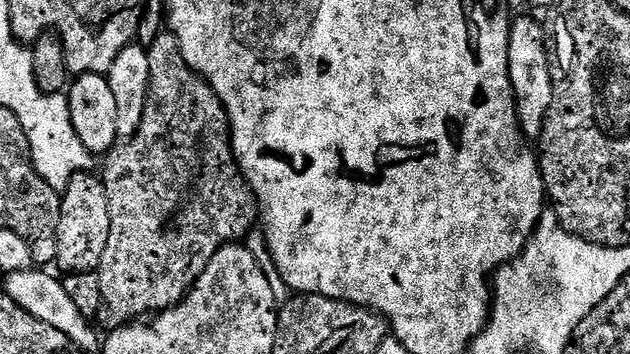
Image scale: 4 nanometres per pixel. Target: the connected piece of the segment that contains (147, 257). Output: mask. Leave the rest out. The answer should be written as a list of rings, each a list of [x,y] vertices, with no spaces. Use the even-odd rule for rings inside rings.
[[[170,30],[154,35],[151,40],[157,48],[150,43],[147,48],[150,64],[149,94],[141,108],[142,118],[132,133],[133,141],[130,144],[124,142],[118,143],[109,149],[104,157],[105,169],[100,170],[100,179],[107,187],[107,202],[110,210],[110,238],[107,240],[106,249],[103,250],[103,256],[100,267],[96,270],[99,286],[101,287],[101,303],[103,305],[104,315],[107,314],[114,320],[114,325],[125,326],[136,316],[145,316],[148,312],[160,314],[168,309],[176,308],[186,296],[189,295],[189,289],[193,283],[205,273],[205,268],[213,261],[215,254],[226,246],[234,242],[241,242],[249,232],[249,227],[253,222],[250,218],[258,213],[256,198],[250,194],[249,187],[244,178],[238,174],[235,169],[230,141],[227,137],[227,128],[224,120],[224,109],[216,95],[214,95],[210,85],[205,83],[200,76],[190,70],[189,66],[182,59],[177,49],[176,36]]]

